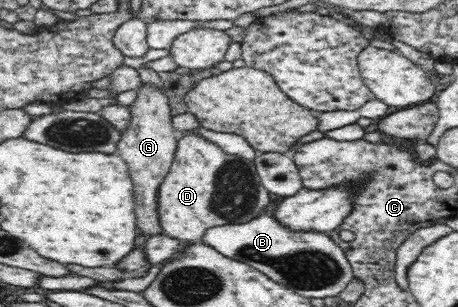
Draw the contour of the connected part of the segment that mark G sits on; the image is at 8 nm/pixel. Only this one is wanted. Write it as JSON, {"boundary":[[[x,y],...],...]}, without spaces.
{"boundary":[[[140,86],[135,102],[128,107],[131,120],[121,132],[116,153],[127,163],[134,186],[137,230],[148,239],[163,234],[158,219],[158,192],[174,161],[178,140],[175,137],[167,96],[161,89]]]}

